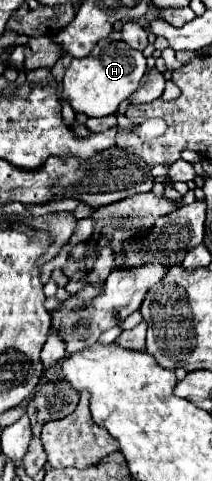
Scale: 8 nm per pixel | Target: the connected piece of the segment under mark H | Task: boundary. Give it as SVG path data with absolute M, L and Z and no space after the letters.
M101 39L87 57L71 61L63 77L63 93L75 113L85 113L87 117L113 115L119 103L125 101L139 87L145 71L147 63L141 51L131 49L123 41Z

